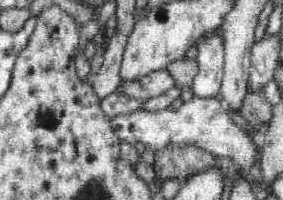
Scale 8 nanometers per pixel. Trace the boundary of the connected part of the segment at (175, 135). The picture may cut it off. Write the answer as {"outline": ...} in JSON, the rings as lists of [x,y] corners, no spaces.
{"outline":[[[194,95],[191,100],[181,104],[179,110],[166,108],[159,111],[136,111],[124,113],[111,119],[111,125],[115,134],[121,140],[125,140],[131,145],[142,143],[147,149],[163,148],[167,142],[184,142],[202,149],[203,152],[211,153],[215,156],[227,156],[231,158],[241,172],[249,170],[259,154],[257,154],[257,144],[253,138],[247,134],[247,130],[239,128],[234,124],[229,116],[227,105],[216,97],[201,98]]]}

